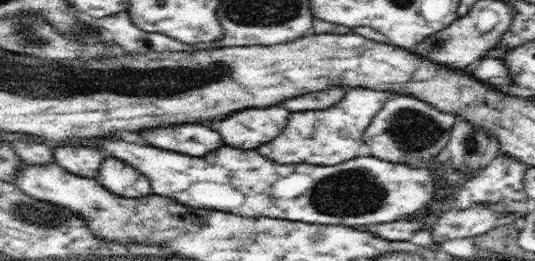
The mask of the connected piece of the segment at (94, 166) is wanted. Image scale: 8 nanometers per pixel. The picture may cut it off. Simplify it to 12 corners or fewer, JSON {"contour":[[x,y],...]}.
{"contour":[[53,145],[55,162],[93,178],[106,156],[91,146]]}

